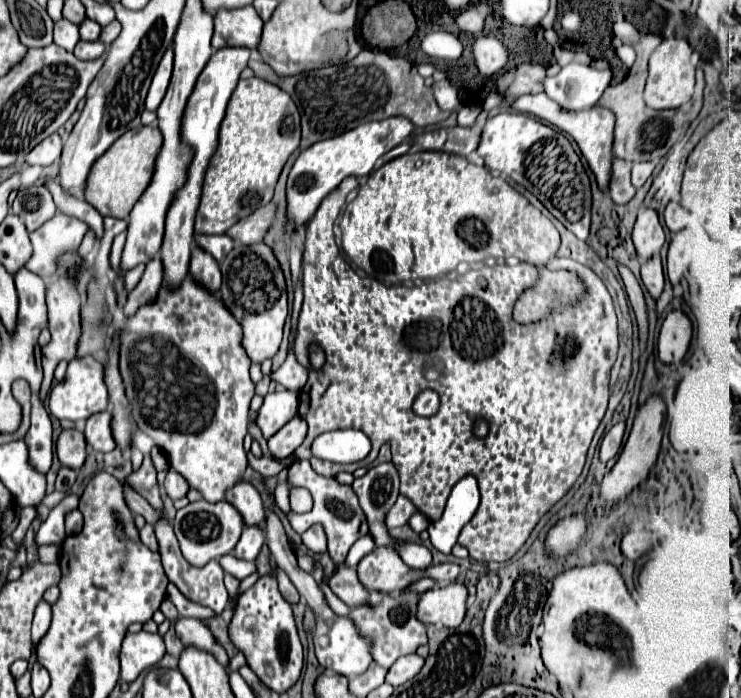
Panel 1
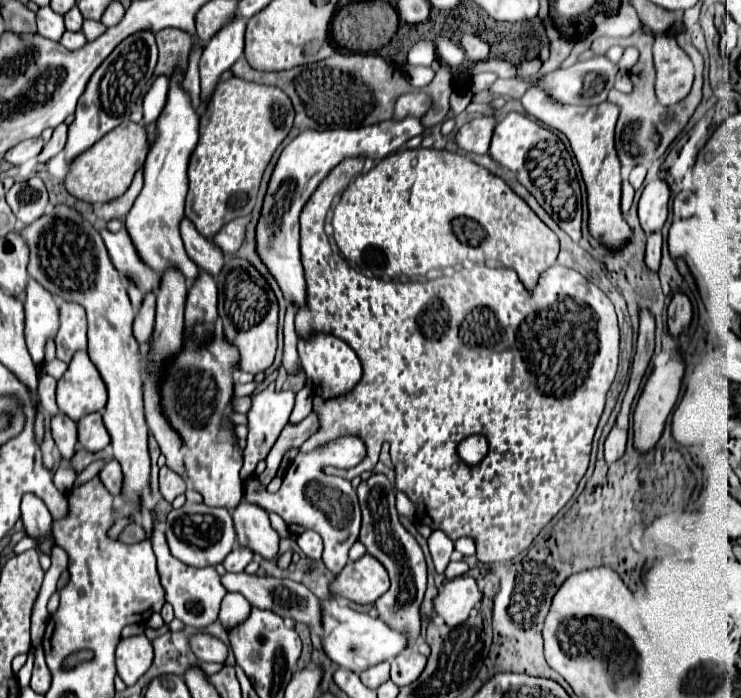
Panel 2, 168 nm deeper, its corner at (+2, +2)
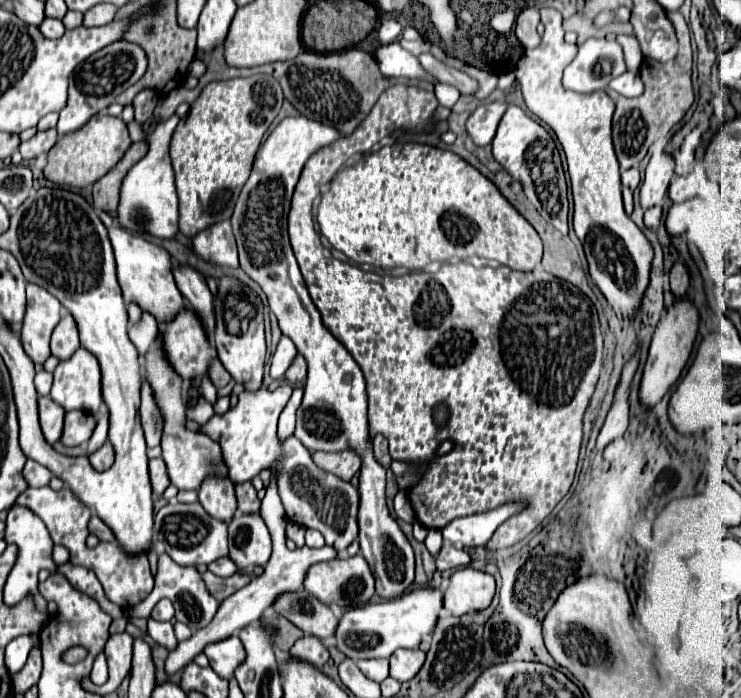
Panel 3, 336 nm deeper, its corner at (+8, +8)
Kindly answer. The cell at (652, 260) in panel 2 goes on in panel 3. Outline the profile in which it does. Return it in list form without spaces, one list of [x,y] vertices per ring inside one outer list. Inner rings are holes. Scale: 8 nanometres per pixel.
[[[660,206],[648,208],[648,210],[644,212],[644,224],[646,224],[646,228],[656,230],[658,224],[660,224],[660,218],[662,218],[662,208],[660,208]]]

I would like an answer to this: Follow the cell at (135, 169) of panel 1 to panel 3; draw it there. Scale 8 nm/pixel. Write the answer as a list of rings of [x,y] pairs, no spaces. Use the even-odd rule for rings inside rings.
[[[96,114],[90,124],[82,126],[80,130],[66,134],[62,140],[54,144],[54,148],[48,152],[48,164],[44,168],[44,176],[60,186],[72,186],[72,188],[86,188],[92,186],[96,180],[106,176],[118,160],[126,154],[126,148],[130,148],[130,132],[122,118],[110,116],[110,114]]]

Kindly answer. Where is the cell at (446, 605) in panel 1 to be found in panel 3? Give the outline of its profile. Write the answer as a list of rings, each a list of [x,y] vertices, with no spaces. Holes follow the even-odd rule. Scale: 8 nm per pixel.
[[[470,566],[456,570],[450,576],[448,588],[444,590],[444,608],[452,616],[464,616],[468,612],[484,610],[494,596],[494,578],[486,572]]]

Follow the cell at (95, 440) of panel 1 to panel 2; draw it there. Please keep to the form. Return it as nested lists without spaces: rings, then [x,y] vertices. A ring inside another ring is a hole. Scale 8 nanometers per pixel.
[[[98,412],[88,414],[78,420],[78,442],[90,452],[100,452],[110,444],[108,430]]]

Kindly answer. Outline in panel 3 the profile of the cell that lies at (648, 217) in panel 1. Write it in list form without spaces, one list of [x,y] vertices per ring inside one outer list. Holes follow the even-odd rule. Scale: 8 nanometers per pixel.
[[[664,150],[652,154],[650,164],[646,168],[646,178],[640,186],[640,206],[642,210],[662,204],[662,198],[668,192],[670,178],[674,174],[674,160]]]

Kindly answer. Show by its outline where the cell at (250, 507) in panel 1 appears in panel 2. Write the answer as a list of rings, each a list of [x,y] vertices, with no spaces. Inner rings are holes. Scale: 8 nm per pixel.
[[[242,502],[234,512],[234,528],[238,534],[238,544],[252,550],[264,560],[274,560],[278,556],[280,536],[268,520],[268,512],[256,504]]]

